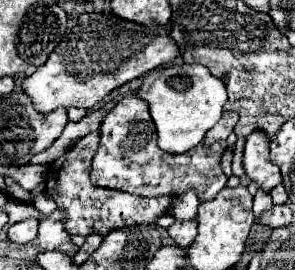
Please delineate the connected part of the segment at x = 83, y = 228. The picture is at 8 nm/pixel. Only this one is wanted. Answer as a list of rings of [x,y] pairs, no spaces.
[[[90,133],[78,143],[74,143],[60,159],[56,159],[48,167],[46,175],[46,193],[58,203],[60,209],[66,211],[66,229],[70,229],[70,235],[92,235],[98,233],[100,237],[106,237],[114,229],[130,227],[136,223],[152,223],[160,215],[168,211],[172,205],[172,197],[136,197],[122,191],[110,191],[102,189],[90,183],[90,163],[98,149],[100,133]]]

